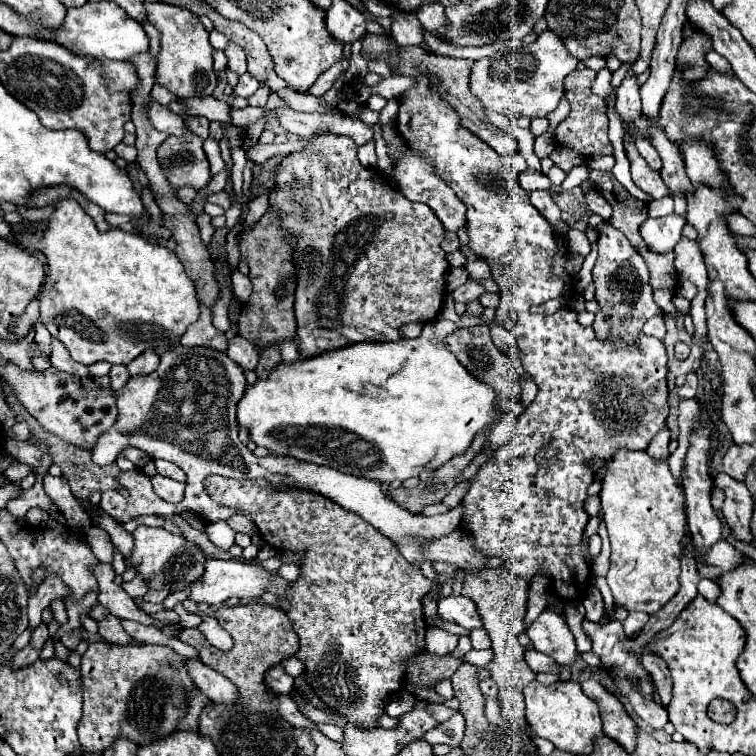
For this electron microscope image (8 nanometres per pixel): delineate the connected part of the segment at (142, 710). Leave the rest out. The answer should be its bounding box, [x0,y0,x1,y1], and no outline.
[78,642,196,754]

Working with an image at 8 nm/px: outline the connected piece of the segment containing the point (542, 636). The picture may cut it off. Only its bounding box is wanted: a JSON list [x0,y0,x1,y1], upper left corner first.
[526,602,576,666]

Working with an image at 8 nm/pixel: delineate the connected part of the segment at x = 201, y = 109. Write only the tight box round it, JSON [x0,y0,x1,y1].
[182,96,232,124]

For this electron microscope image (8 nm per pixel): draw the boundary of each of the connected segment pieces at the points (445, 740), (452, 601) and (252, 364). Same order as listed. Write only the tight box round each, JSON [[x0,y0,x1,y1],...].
[[422,712,464,746],[438,596,482,630],[226,336,258,372]]

